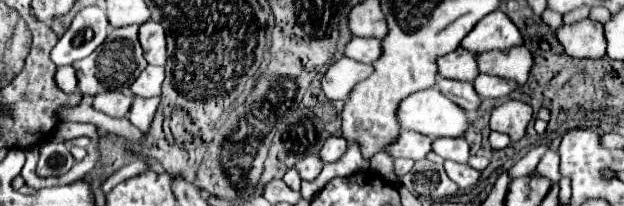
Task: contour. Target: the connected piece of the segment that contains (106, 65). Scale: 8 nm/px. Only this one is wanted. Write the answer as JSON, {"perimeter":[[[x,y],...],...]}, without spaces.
{"perimeter":[[[124,26],[110,30],[108,38],[88,56],[72,64],[76,68],[78,76],[78,88],[86,96],[96,96],[100,92],[128,92],[128,86],[138,78],[138,74],[146,68],[146,60],[142,56],[142,48],[138,42],[138,28],[136,26]]]}

